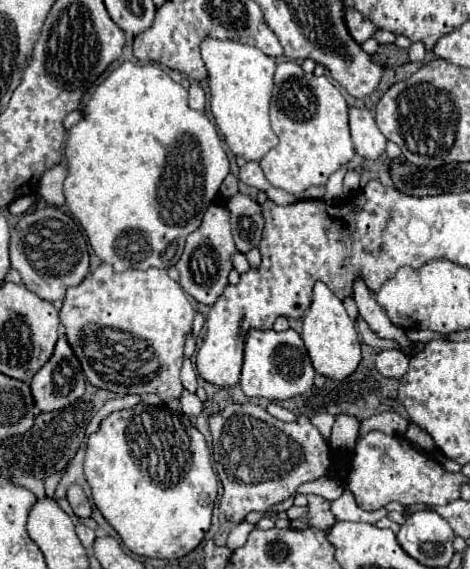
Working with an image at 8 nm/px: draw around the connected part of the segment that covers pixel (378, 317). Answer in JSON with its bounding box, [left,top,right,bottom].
[353,278,411,354]

